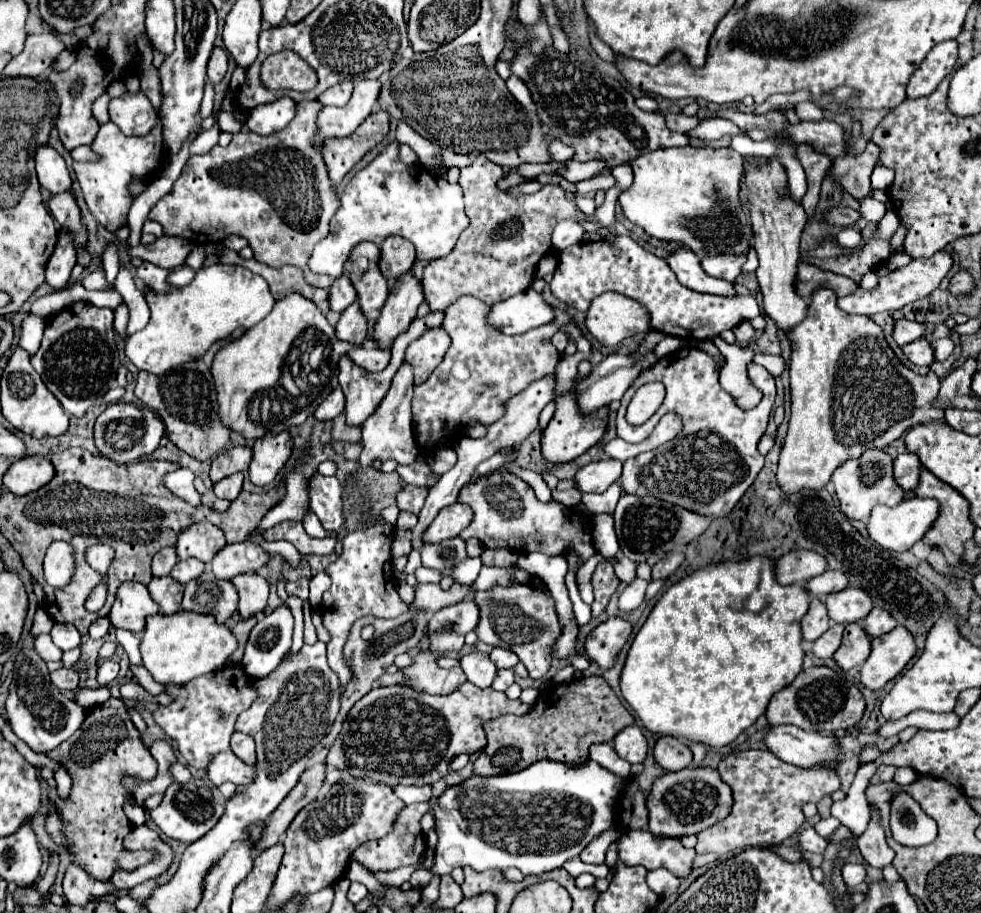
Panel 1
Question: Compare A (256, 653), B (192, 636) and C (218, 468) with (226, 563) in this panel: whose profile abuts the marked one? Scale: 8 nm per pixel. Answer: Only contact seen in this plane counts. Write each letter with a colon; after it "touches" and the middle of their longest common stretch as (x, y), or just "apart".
A: apart
B: apart
C: apart

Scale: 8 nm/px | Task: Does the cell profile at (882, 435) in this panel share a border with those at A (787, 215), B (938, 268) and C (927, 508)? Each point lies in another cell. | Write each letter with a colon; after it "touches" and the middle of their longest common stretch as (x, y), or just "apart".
A: touches (801, 320)
B: touches (849, 312)
C: apart

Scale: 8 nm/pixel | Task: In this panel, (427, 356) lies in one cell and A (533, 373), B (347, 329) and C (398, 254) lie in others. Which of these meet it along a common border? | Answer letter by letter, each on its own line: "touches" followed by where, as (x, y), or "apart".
A: touches (441, 358)
B: apart
C: apart

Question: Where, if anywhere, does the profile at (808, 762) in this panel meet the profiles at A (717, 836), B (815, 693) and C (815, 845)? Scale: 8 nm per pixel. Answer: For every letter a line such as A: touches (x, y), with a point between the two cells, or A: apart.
A: touches (799, 766)
B: touches (803, 728)
C: apart

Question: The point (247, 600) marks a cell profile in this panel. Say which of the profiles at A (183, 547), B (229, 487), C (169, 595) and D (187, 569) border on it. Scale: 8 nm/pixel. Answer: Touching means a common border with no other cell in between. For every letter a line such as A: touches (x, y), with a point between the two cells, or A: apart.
A: apart
B: apart
C: apart
D: apart

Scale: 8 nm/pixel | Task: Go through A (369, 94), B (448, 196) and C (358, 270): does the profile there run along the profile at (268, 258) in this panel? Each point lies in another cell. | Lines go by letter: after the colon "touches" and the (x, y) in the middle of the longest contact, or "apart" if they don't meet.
A: touches (316, 131)
B: touches (318, 242)
C: apart

